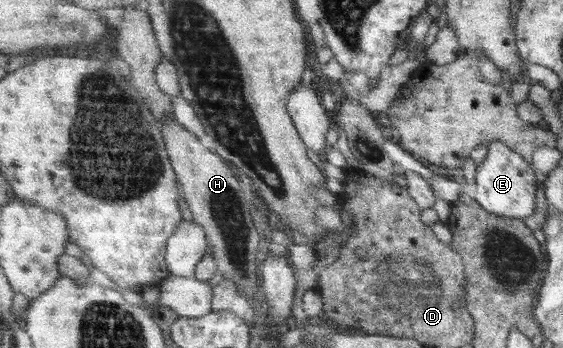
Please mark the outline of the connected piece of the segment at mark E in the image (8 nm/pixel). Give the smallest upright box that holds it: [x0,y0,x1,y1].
[473,142,538,220]

